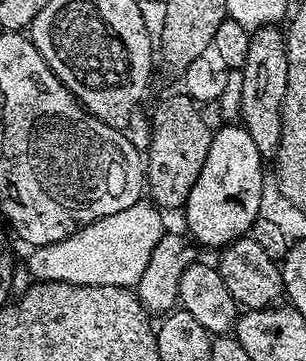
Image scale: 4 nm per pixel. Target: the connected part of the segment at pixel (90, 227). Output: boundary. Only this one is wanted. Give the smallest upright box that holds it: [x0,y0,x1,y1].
[28,201,166,288]

